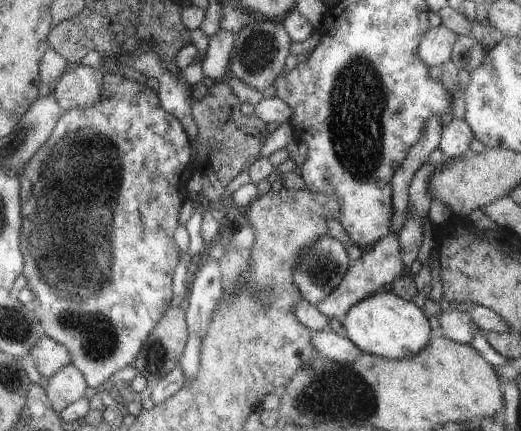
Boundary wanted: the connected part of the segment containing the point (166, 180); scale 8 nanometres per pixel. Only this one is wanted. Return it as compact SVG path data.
M104 73L101 80L100 100L92 108L70 108L61 113L48 138L32 154L17 176L20 204L19 252L23 260L21 274L26 278L28 290L33 293L29 307L40 326L41 333L60 344L68 352L69 365L80 372L89 393L96 390L113 373L133 363L146 336L170 304L171 280L180 252L174 245L172 234L178 224L180 206L188 199L187 183L196 169L189 142L180 122L160 108L155 90L122 76Z

